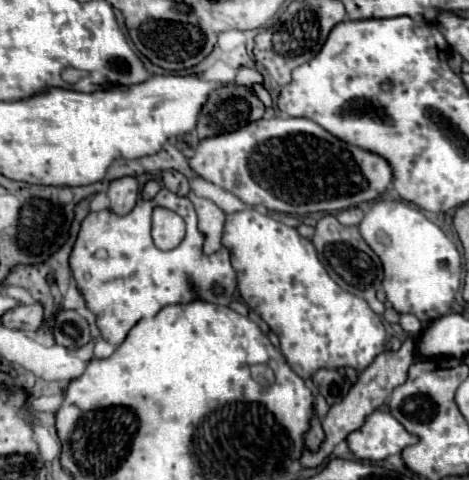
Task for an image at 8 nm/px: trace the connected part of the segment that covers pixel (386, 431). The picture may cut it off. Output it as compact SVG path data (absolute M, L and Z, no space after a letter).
M375 410L367 422L347 436L351 452L361 460L385 460L391 454L399 454L405 446L419 442L417 436L403 430L403 424L393 418L391 412Z

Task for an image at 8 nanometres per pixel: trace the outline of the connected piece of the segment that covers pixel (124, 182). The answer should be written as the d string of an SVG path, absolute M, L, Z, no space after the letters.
M117 178L111 182L107 196L111 200L111 210L115 214L129 214L141 194L137 178Z

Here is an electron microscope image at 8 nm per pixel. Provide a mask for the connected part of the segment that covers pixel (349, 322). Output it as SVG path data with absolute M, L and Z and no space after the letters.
M245 208L235 214L227 214L225 230L223 230L223 246L231 254L231 264L237 272L239 294L253 308L267 326L279 336L281 352L287 358L289 366L301 376L311 378L315 370L321 368L341 368L351 366L355 370L365 370L375 356L385 350L387 334L381 318L367 306L363 298L357 298L343 288L339 288L323 268L317 258L313 244L299 236L295 228L289 228L271 216L259 214L253 208Z

